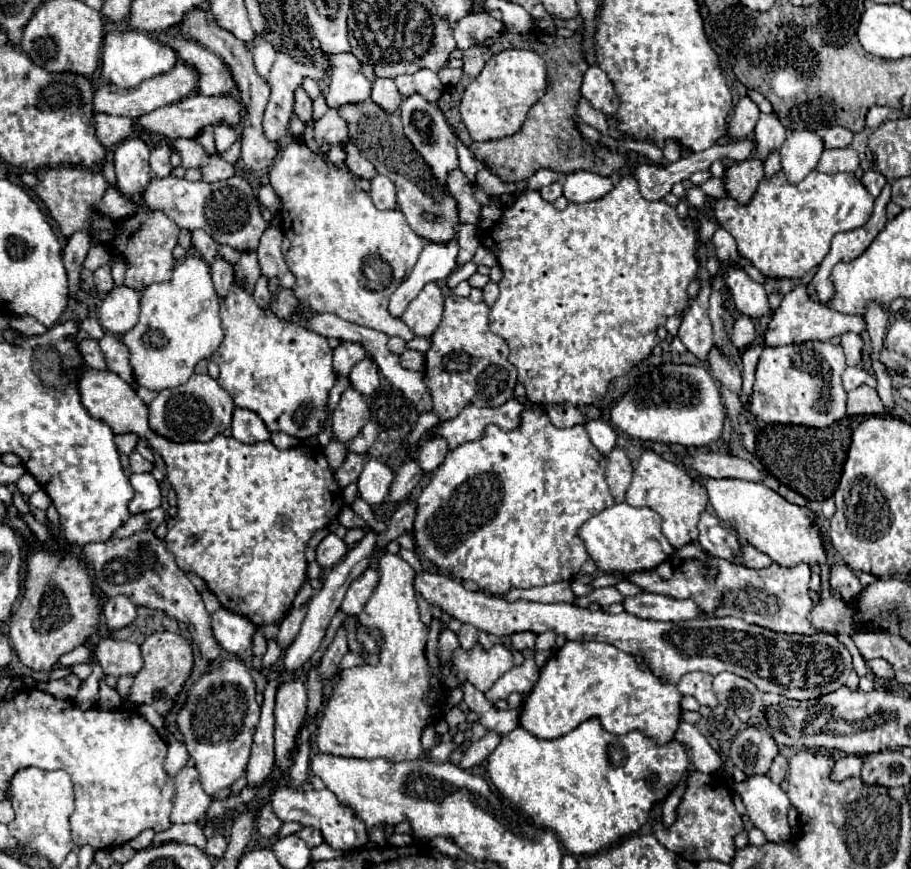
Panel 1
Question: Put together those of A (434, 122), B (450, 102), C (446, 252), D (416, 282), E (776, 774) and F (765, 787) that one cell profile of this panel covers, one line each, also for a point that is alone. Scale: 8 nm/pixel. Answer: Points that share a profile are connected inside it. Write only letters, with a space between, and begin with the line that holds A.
A
B
C D
E
F

